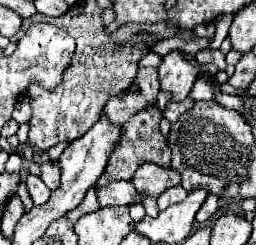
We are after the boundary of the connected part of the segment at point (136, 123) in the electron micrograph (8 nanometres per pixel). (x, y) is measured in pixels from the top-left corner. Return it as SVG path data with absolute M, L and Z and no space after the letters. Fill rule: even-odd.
M153 105L153 109L143 109L139 111L135 117L131 117L129 123L125 123L125 137L123 143L117 143L117 149L111 153L109 157L109 165L105 169L105 173L97 181L96 186L101 187L113 181L129 181L133 177L133 173L137 171L139 165L151 161L157 163L161 167L169 167L171 163L171 153L169 153L169 145L167 139L161 135L159 131L159 121L161 121L161 111Z

